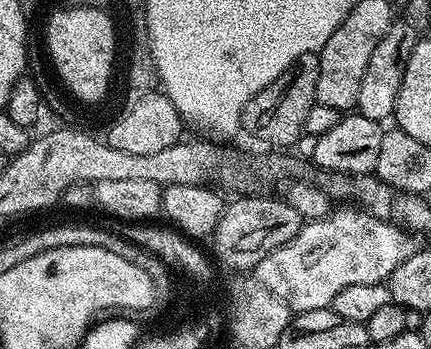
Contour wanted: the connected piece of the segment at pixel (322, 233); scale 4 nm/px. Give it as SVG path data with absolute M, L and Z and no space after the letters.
M337 205L327 217L308 220L287 245L267 253L255 268L255 278L282 299L290 312L332 307L335 293L347 285L385 283L390 273L413 255L413 239L404 227L388 219L370 215L356 205Z

